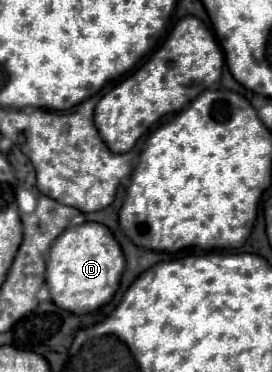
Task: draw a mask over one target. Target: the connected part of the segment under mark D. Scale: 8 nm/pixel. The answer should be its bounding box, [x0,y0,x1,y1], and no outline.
[47,222,125,314]

